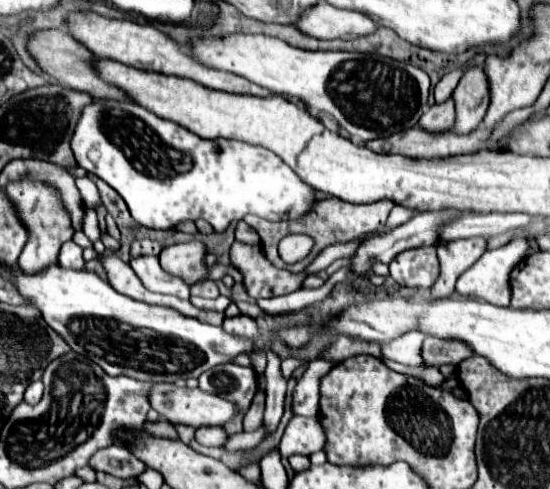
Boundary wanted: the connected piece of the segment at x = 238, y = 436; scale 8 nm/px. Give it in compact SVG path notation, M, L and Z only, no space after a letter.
M256 429L252 433L234 433L228 437L228 441L224 443L224 449L226 451L248 451L248 449L254 449L258 443L262 443L264 439L264 429Z

